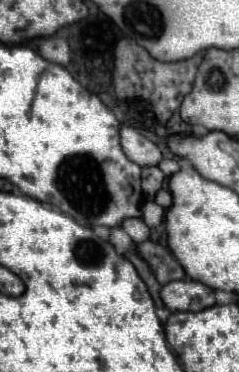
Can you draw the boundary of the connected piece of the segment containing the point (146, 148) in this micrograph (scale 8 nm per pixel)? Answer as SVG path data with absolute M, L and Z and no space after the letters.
M124 125L120 129L120 141L126 157L130 157L130 161L138 163L140 167L158 165L158 161L162 159L160 149L130 125Z

